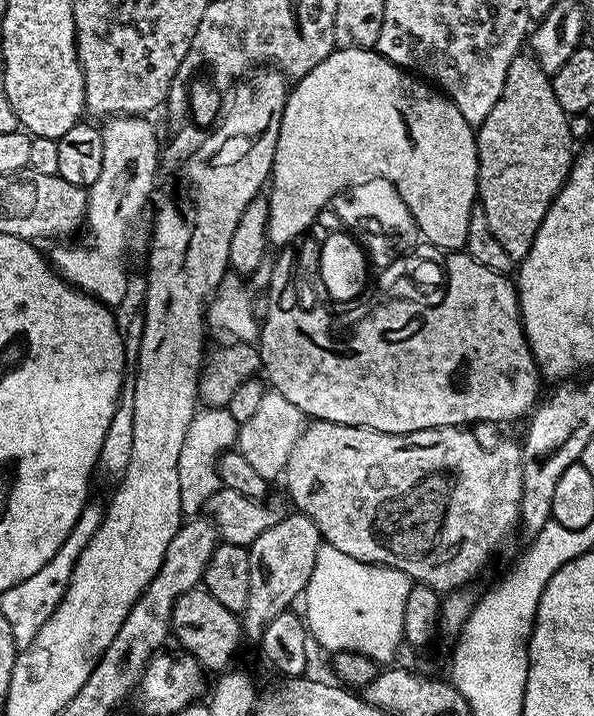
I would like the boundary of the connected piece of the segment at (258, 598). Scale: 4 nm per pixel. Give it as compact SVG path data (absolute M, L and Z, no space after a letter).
M295 510L281 515L278 523L270 526L266 534L258 534L254 542L247 545L250 558L250 595L246 598L246 606L242 613L242 632L252 642L259 641L260 635L278 618L278 614L289 611L292 604L304 595L304 587L310 582L310 574L314 571L314 558L318 558L318 550L322 537L318 526L304 512Z

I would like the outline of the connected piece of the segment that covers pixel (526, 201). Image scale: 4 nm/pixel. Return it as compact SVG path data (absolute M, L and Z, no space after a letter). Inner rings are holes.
M520 51L514 62L510 62L502 98L494 102L494 110L486 114L486 122L478 125L475 133L478 206L486 210L486 222L490 222L490 230L494 233L494 238L498 238L498 243L506 249L506 254L510 254L513 262L522 261L526 254L530 254L530 246L534 246L534 234L538 234L538 226L542 226L546 210L550 210L554 198L562 190L574 159L574 137L569 113L558 106L558 98L554 98L552 78L546 74L546 70L542 70L531 51Z

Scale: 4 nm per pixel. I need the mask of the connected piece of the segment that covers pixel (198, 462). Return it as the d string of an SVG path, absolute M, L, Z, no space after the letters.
M211 406L199 409L187 426L185 441L178 456L178 486L181 491L182 510L186 516L197 515L208 500L222 486L216 464L222 453L235 447L239 424L227 407Z

